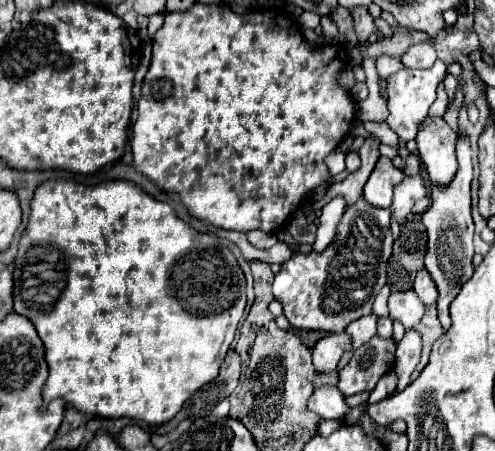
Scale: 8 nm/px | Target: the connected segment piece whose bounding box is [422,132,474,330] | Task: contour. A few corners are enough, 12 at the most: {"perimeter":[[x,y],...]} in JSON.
{"perimeter":[[458,136],[458,172],[432,186],[422,214],[438,320],[472,278],[472,156]]}

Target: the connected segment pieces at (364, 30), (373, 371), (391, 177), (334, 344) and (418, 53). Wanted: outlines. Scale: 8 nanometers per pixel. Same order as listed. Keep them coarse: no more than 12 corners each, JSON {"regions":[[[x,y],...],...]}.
{"regions":[[[366,6],[350,10],[360,42],[374,34],[374,18]],[[374,336],[340,370],[344,396],[374,390],[394,368],[394,340]],[[380,156],[364,198],[376,208],[390,208],[392,190],[404,180],[390,158]],[[326,336],[312,348],[318,374],[338,368],[350,338]],[[412,46],[402,56],[406,68],[432,68],[436,50]]]}

